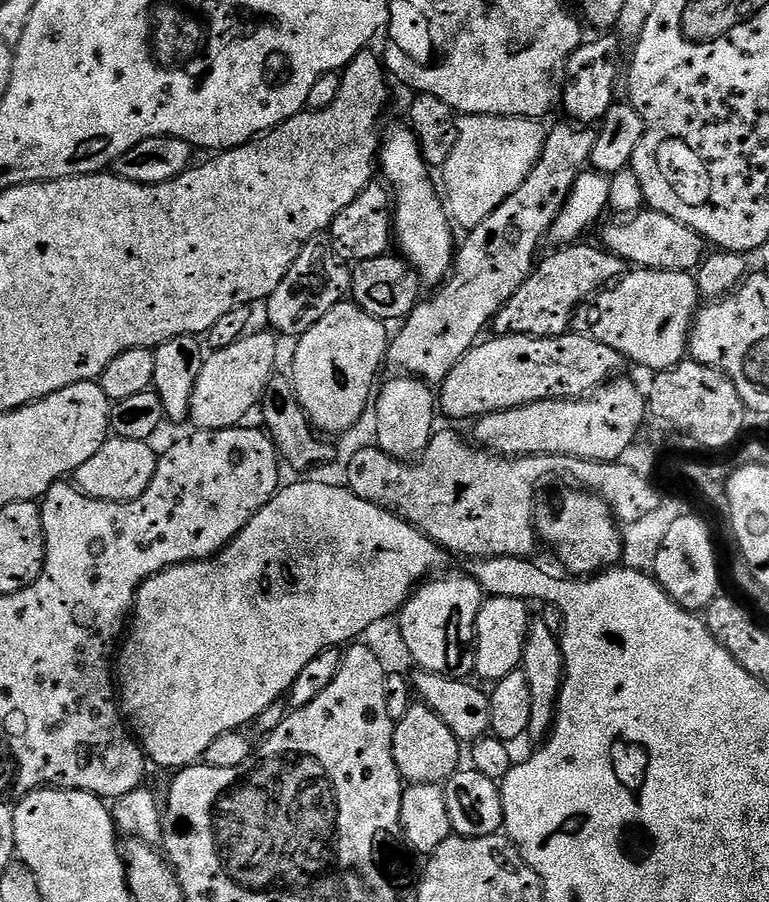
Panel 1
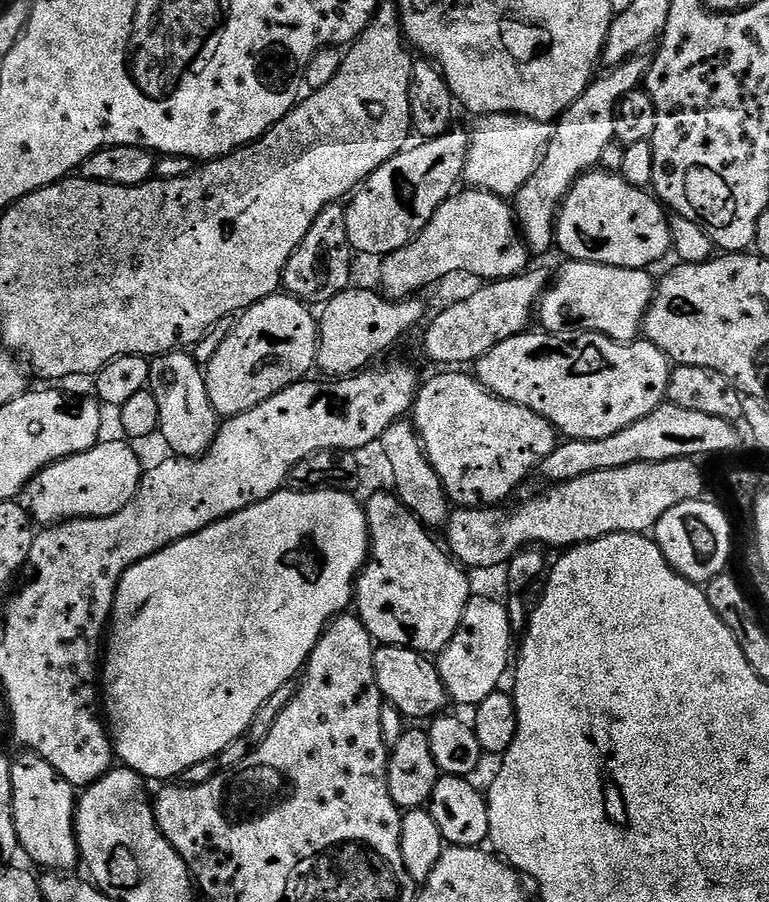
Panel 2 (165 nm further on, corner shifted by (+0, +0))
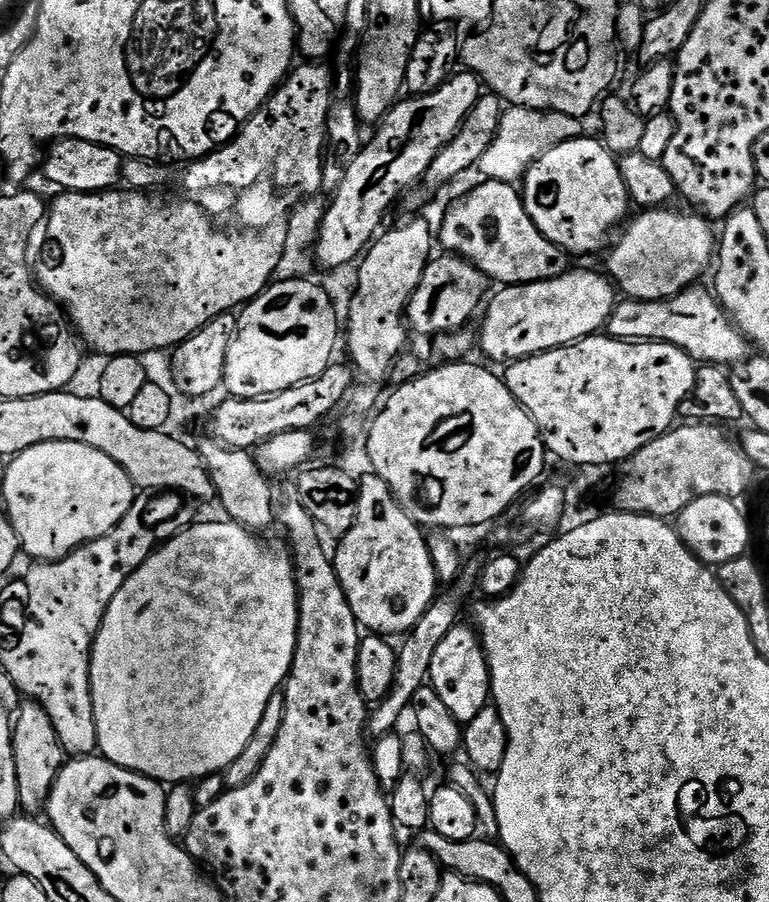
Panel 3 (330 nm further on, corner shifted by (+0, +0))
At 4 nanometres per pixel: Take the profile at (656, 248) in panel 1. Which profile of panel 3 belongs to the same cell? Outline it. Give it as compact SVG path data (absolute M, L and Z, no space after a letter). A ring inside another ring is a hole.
M585 134L576 140L562 142L546 150L542 158L530 165L522 181L526 214L530 214L534 226L541 234L550 238L554 246L558 246L572 258L588 256L591 252L603 253L610 244L608 231L616 227L619 229L630 216L630 201L626 182L622 182L619 159L613 156L612 151L599 139L591 140L590 136Z

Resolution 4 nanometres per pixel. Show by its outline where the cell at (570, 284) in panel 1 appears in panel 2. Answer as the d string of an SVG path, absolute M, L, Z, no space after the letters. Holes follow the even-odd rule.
M525 270L511 276L505 280L493 280L484 282L479 285L477 292L469 294L465 300L460 300L457 304L452 304L449 308L444 308L432 321L427 321L428 329L424 332L424 352L436 364L444 364L440 366L464 366L460 364L475 365L476 361L483 358L487 352L494 350L494 346L498 346L502 342L506 342L506 338L514 338L521 336L523 332L529 331L531 322L534 320L534 313L537 311L540 303L540 297L544 295L544 289L550 283L550 276L544 272L532 272L533 270Z

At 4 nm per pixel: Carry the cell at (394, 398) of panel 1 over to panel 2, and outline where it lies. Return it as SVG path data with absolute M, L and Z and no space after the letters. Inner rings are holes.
M399 420L392 424L390 430L386 430L385 434L378 441L378 448L381 448L382 454L390 468L392 474L393 493L399 500L407 506L408 509L420 520L420 523L425 527L437 530L436 528L445 527L448 522L448 517L451 516L450 501L445 494L444 487L441 485L441 480L437 476L437 472L433 470L428 462L428 457L424 453L423 444L420 443L420 438L416 433L415 427L406 420Z

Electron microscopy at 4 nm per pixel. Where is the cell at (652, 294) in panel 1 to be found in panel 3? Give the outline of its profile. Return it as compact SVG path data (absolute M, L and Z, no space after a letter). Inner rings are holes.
M584 268L533 284L510 284L499 291L493 300L491 297L487 301L480 336L478 332L479 351L481 348L493 360L491 363L499 366L597 335L618 303L618 292L611 279Z

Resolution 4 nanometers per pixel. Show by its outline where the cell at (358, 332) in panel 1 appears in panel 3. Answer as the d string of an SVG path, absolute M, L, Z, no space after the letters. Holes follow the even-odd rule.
M440 254L429 260L422 274L422 282L418 282L418 290L408 303L406 324L413 333L427 338L435 338L441 332L459 332L464 324L485 303L484 284L486 278L469 260L460 256ZM440 256L440 257L439 257ZM481 303L481 304L480 304ZM480 304L480 305L479 305ZM416 331L416 332L415 332Z

